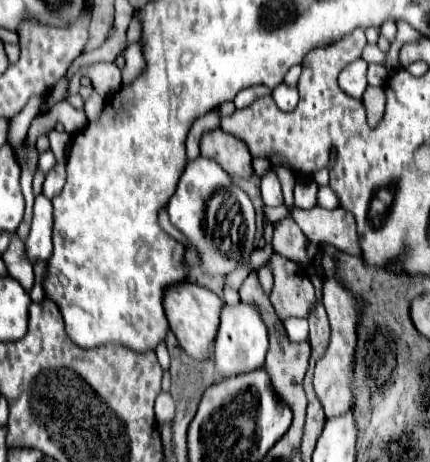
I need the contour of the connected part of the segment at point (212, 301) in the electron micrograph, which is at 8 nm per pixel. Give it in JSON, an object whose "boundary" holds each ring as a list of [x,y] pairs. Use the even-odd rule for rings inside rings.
{"boundary":[[[180,281],[180,285],[168,285],[164,289],[164,313],[172,333],[176,335],[180,347],[196,359],[204,359],[208,355],[210,343],[214,341],[218,323],[220,323],[222,301],[208,289],[198,287],[190,281]]]}

